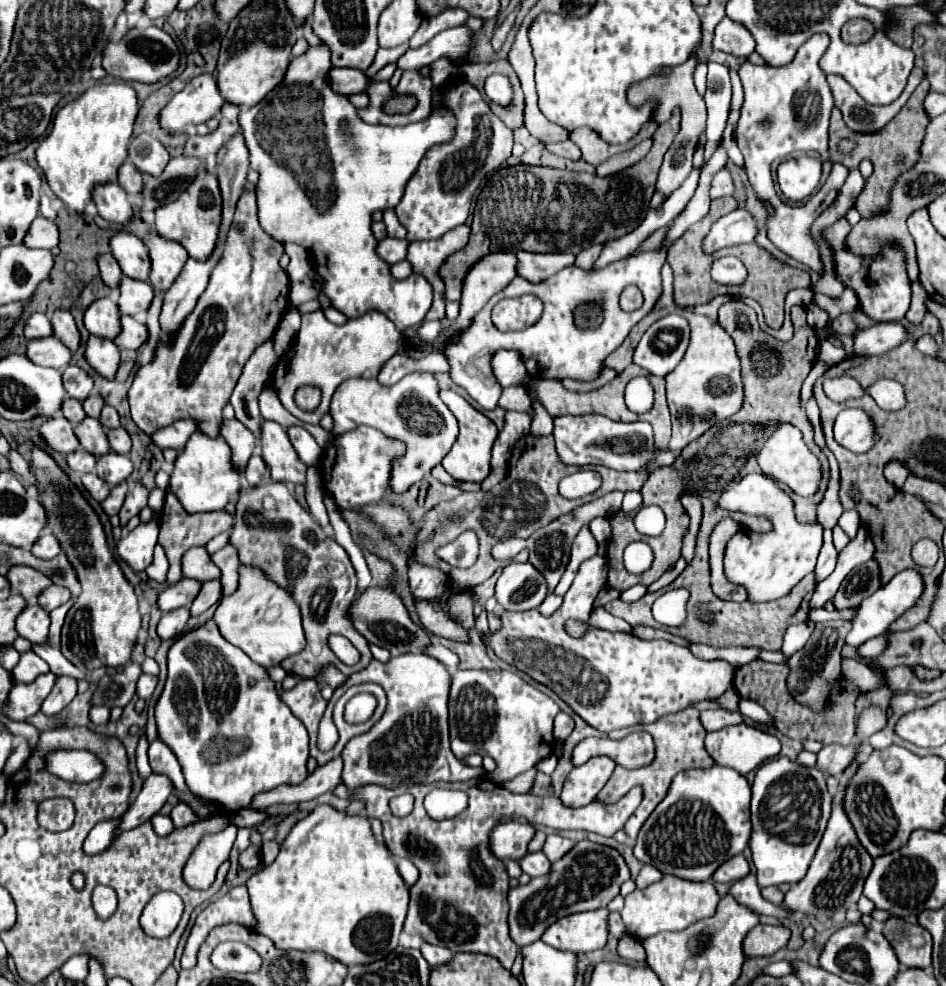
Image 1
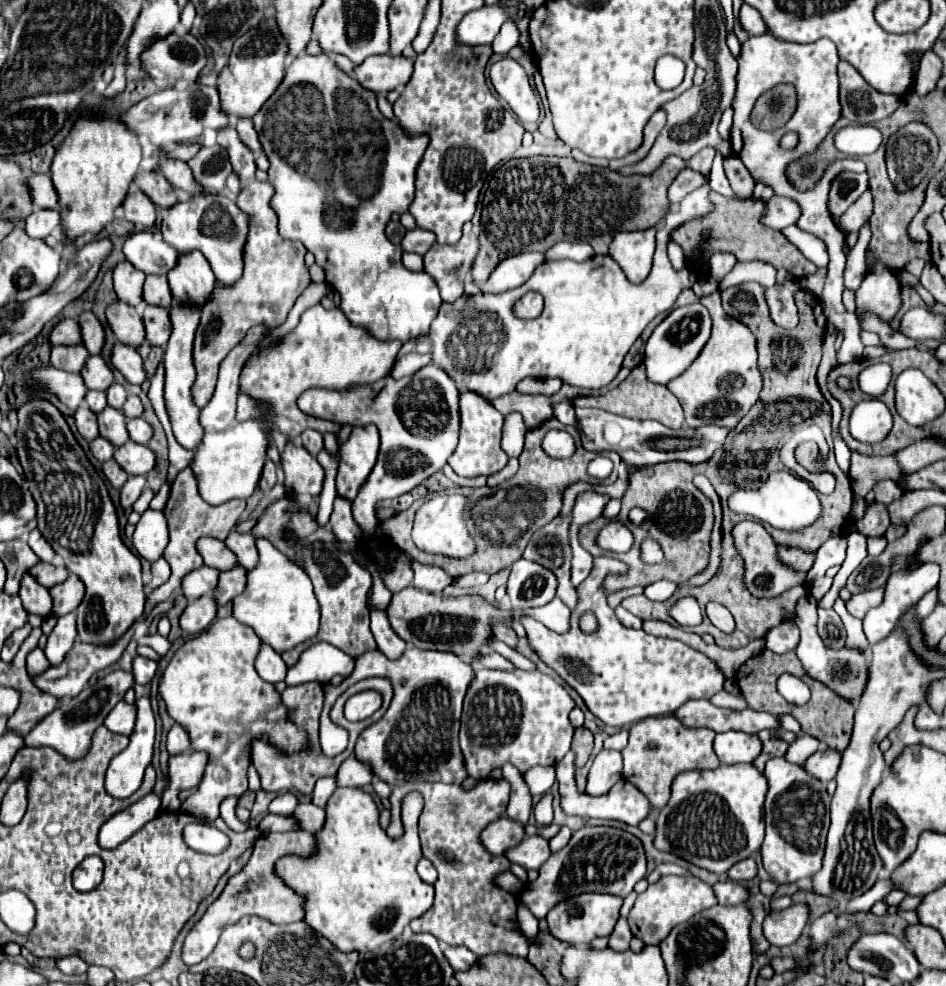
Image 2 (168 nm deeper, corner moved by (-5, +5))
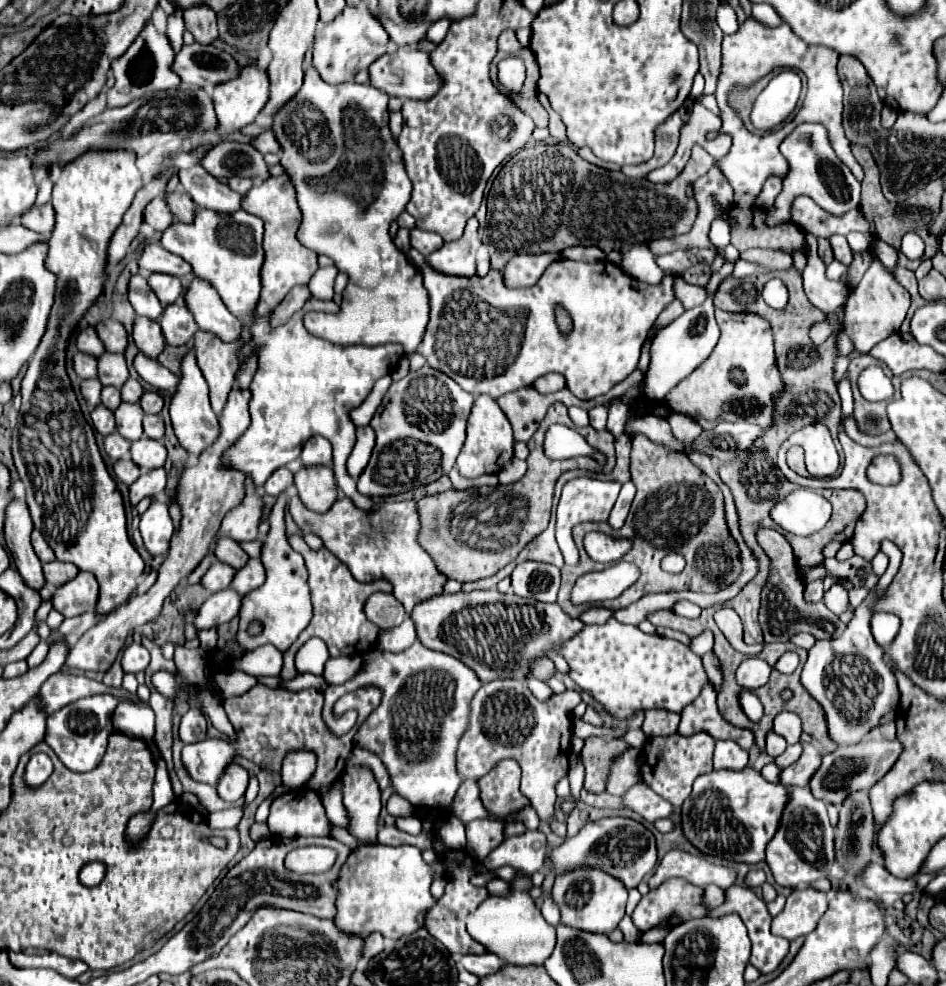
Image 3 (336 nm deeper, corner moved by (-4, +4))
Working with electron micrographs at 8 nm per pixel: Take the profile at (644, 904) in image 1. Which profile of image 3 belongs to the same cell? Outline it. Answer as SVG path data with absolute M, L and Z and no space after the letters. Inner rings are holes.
M668 879L658 889L652 889L642 897L632 919L644 933L668 917L672 917L674 923L682 923L694 917L704 917L706 911L708 909L702 905L700 887L694 887L682 879Z

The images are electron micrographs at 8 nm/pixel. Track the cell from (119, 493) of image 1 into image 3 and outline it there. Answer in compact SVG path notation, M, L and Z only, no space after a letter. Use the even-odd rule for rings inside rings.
M152 469L144 471L138 481L130 485L130 503L136 505L144 497L152 497L162 493L166 487L166 469Z

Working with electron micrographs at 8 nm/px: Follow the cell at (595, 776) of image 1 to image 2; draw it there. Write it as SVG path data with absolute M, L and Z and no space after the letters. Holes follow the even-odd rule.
M601 750L595 760L593 766L587 774L587 786L585 792L589 796L599 796L605 794L615 782L621 780L621 752L617 750Z

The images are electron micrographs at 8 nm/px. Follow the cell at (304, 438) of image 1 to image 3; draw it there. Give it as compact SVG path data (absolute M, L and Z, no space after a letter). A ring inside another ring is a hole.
M318 435L308 439L302 449L302 463L306 467L332 465L332 443L324 437L318 437Z

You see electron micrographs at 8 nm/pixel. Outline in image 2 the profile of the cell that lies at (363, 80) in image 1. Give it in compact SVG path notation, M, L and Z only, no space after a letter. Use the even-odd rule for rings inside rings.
M371 56L355 66L353 76L361 86L375 94L387 94L401 84L407 84L413 72L413 60L403 56Z

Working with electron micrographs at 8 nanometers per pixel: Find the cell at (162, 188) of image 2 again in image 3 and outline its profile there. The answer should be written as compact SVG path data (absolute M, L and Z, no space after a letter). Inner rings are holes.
M170 193L166 195L166 201L168 201L168 207L172 209L176 221L182 221L182 223L192 223L194 221L194 201L190 199L188 193Z

